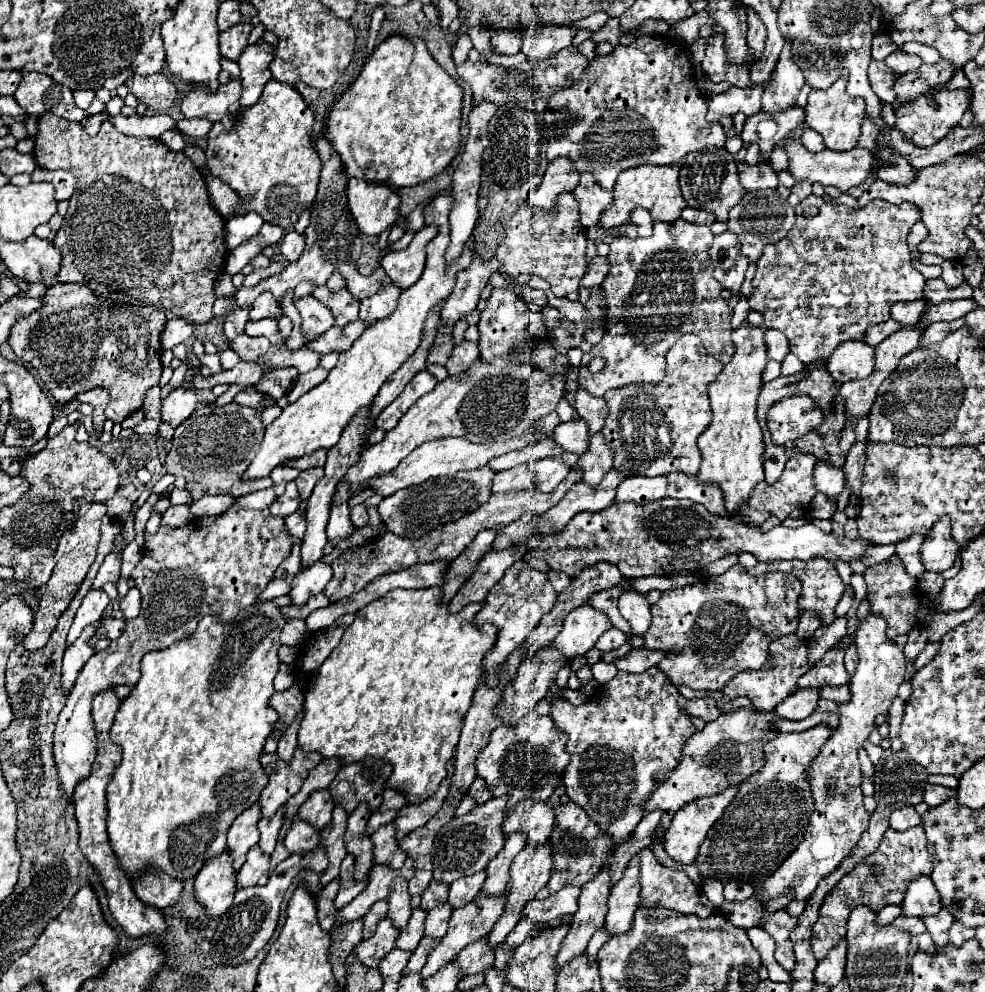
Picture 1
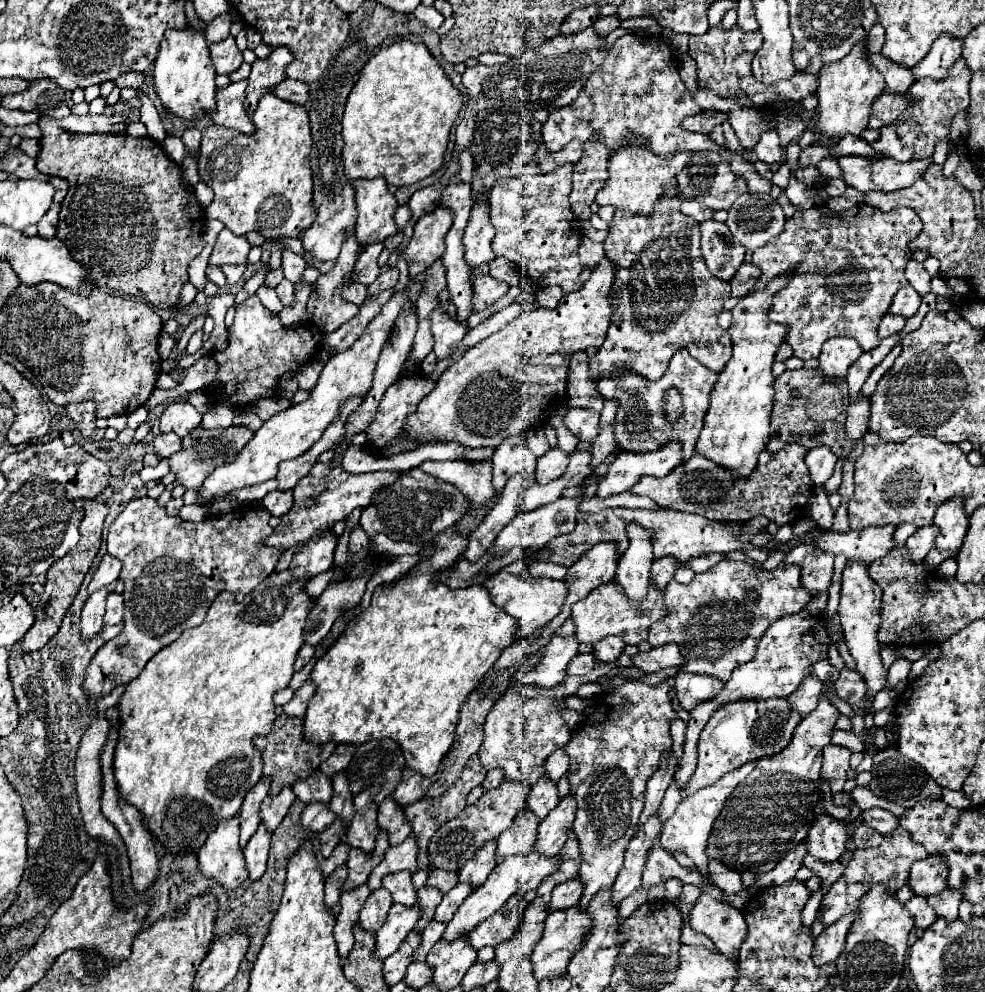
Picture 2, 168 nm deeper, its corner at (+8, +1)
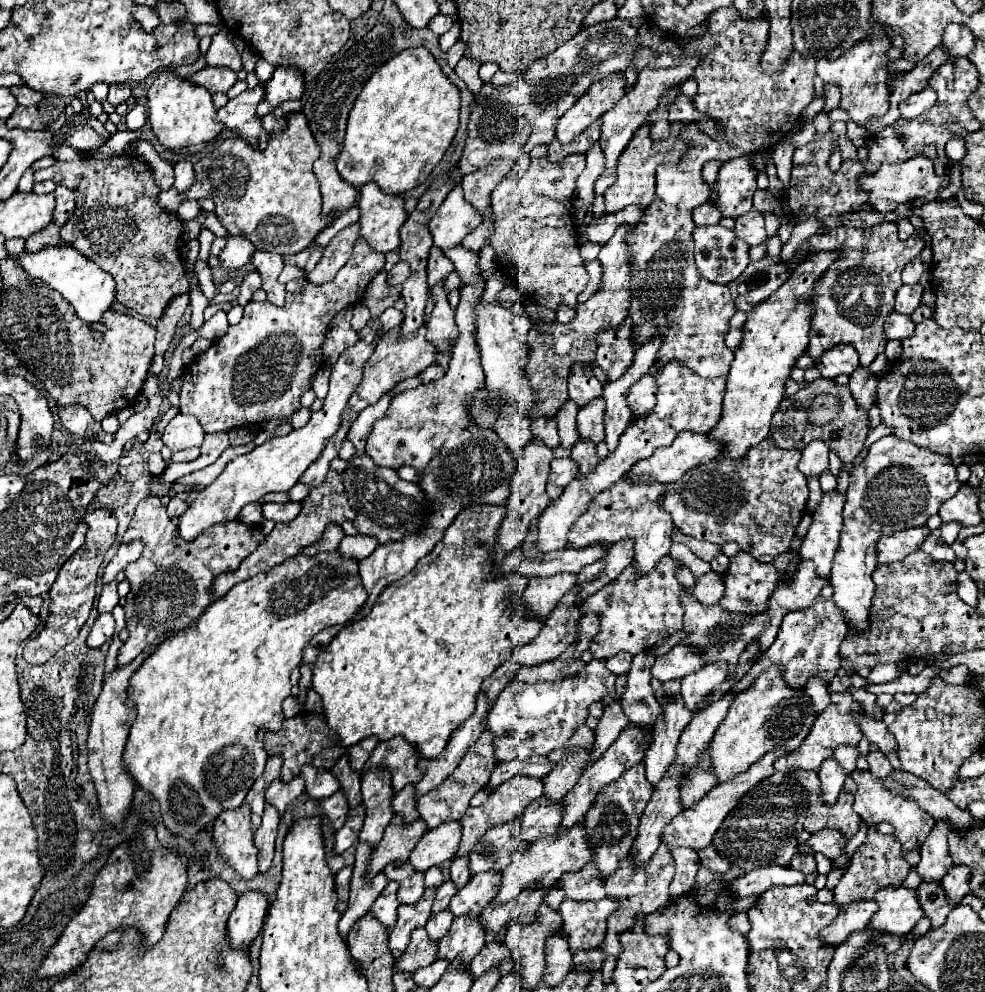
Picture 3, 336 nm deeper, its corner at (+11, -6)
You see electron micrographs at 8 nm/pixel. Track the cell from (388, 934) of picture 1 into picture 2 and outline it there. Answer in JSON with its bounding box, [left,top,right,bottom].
[375,904,421,960]

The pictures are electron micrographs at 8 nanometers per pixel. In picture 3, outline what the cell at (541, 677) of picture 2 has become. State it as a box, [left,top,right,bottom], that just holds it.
[576,613,600,655]

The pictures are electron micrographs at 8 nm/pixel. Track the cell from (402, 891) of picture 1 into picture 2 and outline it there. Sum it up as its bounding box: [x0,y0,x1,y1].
[383,870,415,908]

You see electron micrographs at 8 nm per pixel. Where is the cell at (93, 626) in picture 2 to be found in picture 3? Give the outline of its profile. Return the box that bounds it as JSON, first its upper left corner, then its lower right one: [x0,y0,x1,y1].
[98,581,118,613]

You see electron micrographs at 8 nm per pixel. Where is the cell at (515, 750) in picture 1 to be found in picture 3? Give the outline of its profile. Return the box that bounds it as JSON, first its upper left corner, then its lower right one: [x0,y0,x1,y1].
[488,659,616,761]

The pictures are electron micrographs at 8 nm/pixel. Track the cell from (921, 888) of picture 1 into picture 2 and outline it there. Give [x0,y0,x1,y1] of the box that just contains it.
[907,856,947,898]

